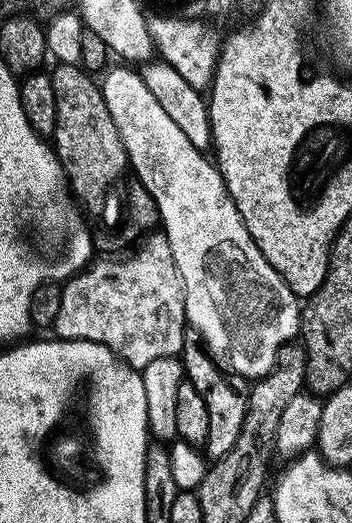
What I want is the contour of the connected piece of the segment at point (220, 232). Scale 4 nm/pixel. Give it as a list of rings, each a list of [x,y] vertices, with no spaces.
[[[121,67],[125,69],[113,69],[106,75],[103,80],[103,92],[105,94],[105,102],[110,112],[111,118],[114,119],[115,127],[118,128],[119,135],[122,136],[123,147],[126,148],[128,164],[131,166],[132,172],[137,172],[136,180],[153,196],[157,201],[158,211],[160,213],[160,224],[163,226],[163,236],[171,243],[171,251],[175,255],[175,263],[179,267],[179,275],[181,282],[185,288],[185,319],[191,326],[192,332],[201,334],[205,340],[205,346],[209,348],[209,353],[217,361],[217,364],[225,366],[226,369],[237,374],[238,377],[244,377],[246,382],[256,383],[261,378],[266,377],[272,369],[277,367],[277,360],[281,354],[281,348],[287,344],[296,342],[301,336],[301,314],[303,312],[302,302],[291,291],[291,287],[287,287],[287,283],[279,275],[279,271],[275,271],[275,267],[271,267],[271,263],[267,263],[267,259],[263,255],[263,251],[259,251],[259,247],[255,243],[255,239],[251,239],[251,231],[247,231],[247,227],[243,223],[243,219],[239,215],[239,211],[235,207],[235,203],[229,198],[229,192],[225,186],[225,180],[221,174],[220,168],[212,160],[209,161],[202,150],[195,147],[195,143],[191,143],[191,139],[187,139],[187,135],[183,135],[183,131],[179,131],[179,127],[173,120],[171,115],[167,115],[167,111],[163,111],[163,107],[159,103],[159,99],[155,99],[155,95],[151,95],[151,87],[147,87],[144,76],[140,72],[132,73],[132,68]]]

